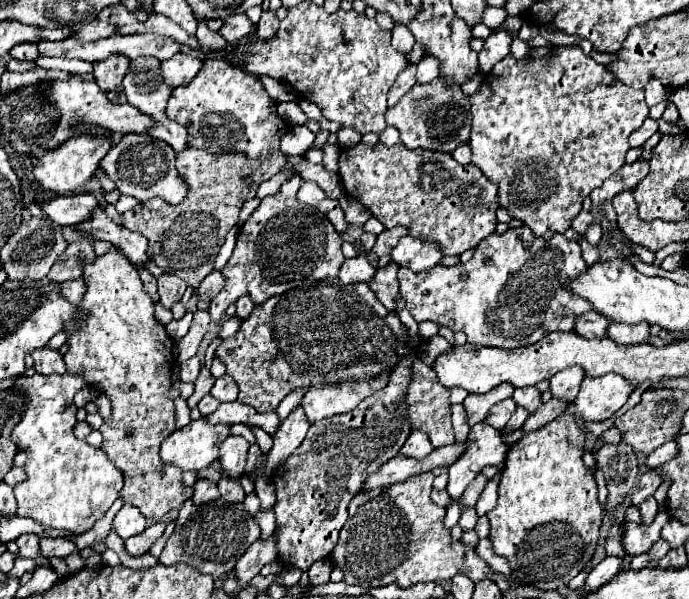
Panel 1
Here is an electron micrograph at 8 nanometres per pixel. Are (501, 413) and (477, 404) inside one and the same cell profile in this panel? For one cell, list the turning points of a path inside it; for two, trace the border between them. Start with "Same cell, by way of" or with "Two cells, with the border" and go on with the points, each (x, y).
Two cells, with the border (484, 422), (484, 418), (487, 416), (487, 413), (490, 413), (493, 405), (513, 397)

